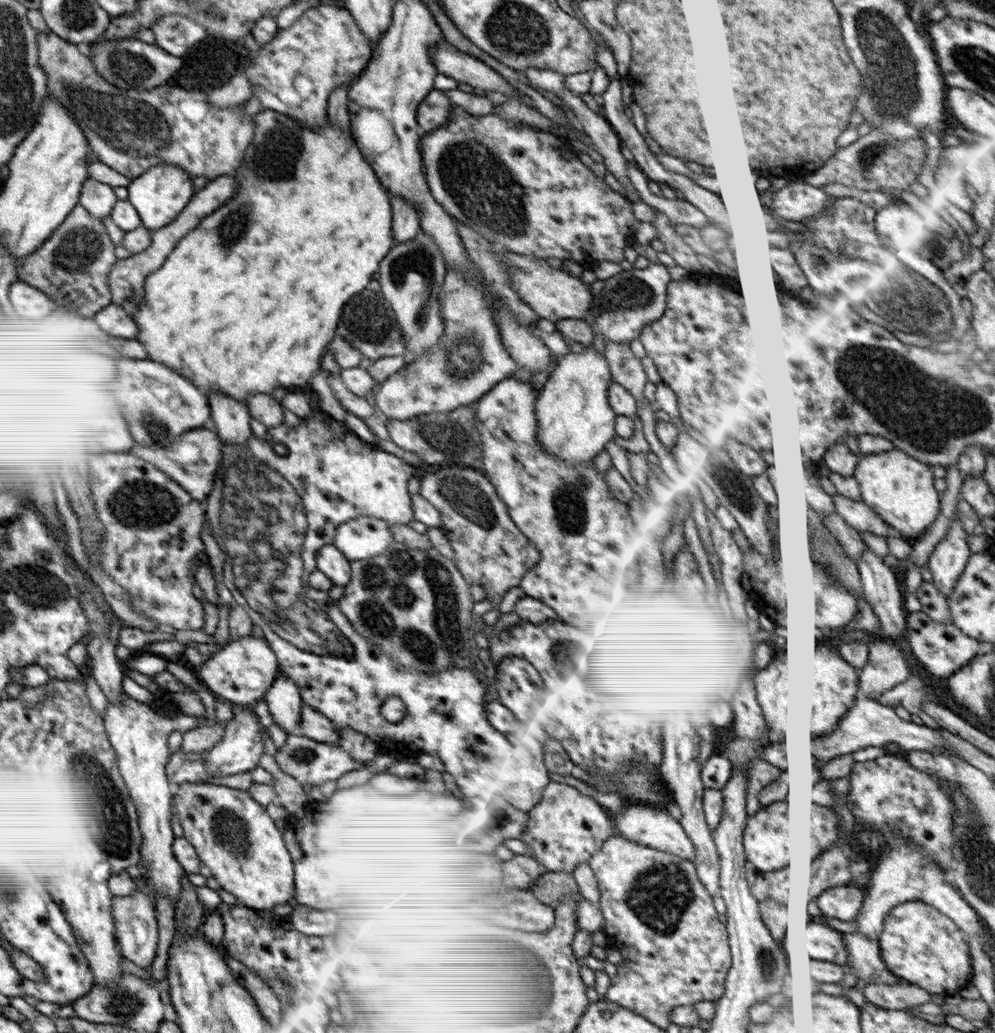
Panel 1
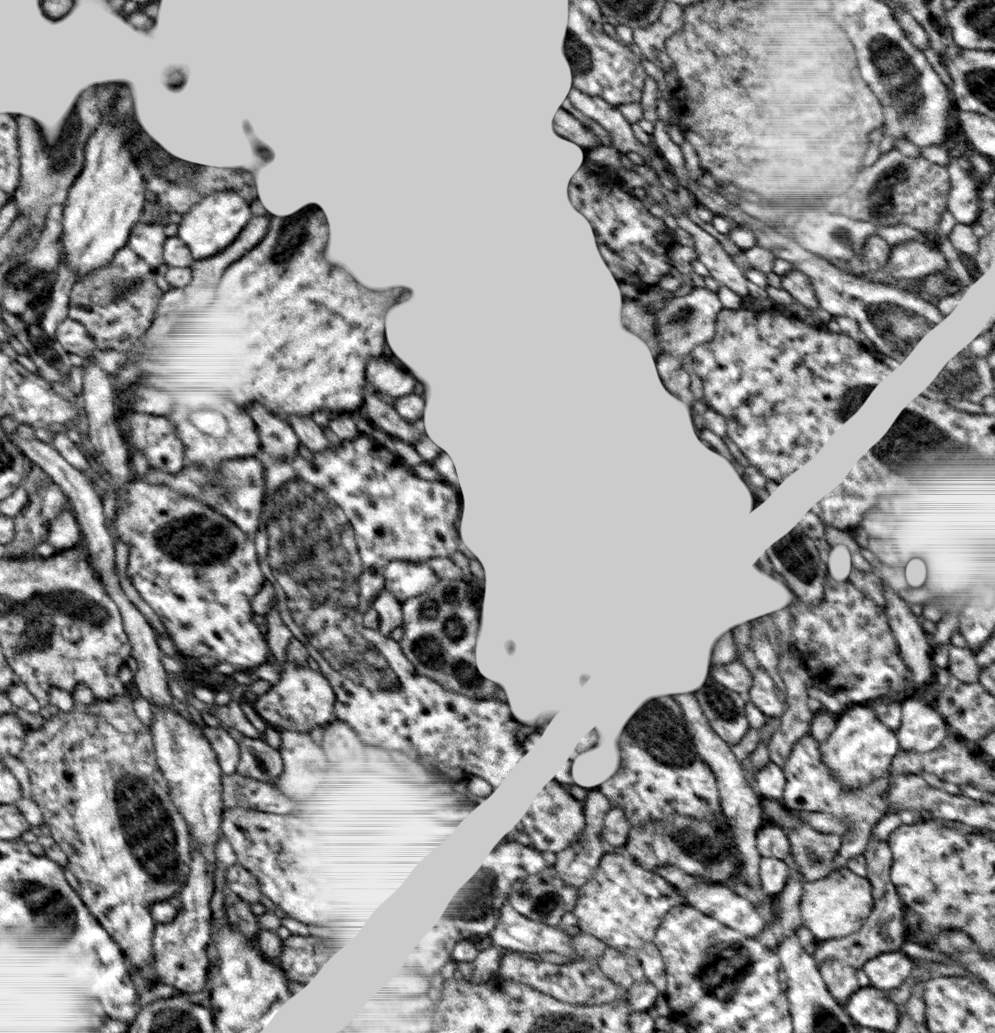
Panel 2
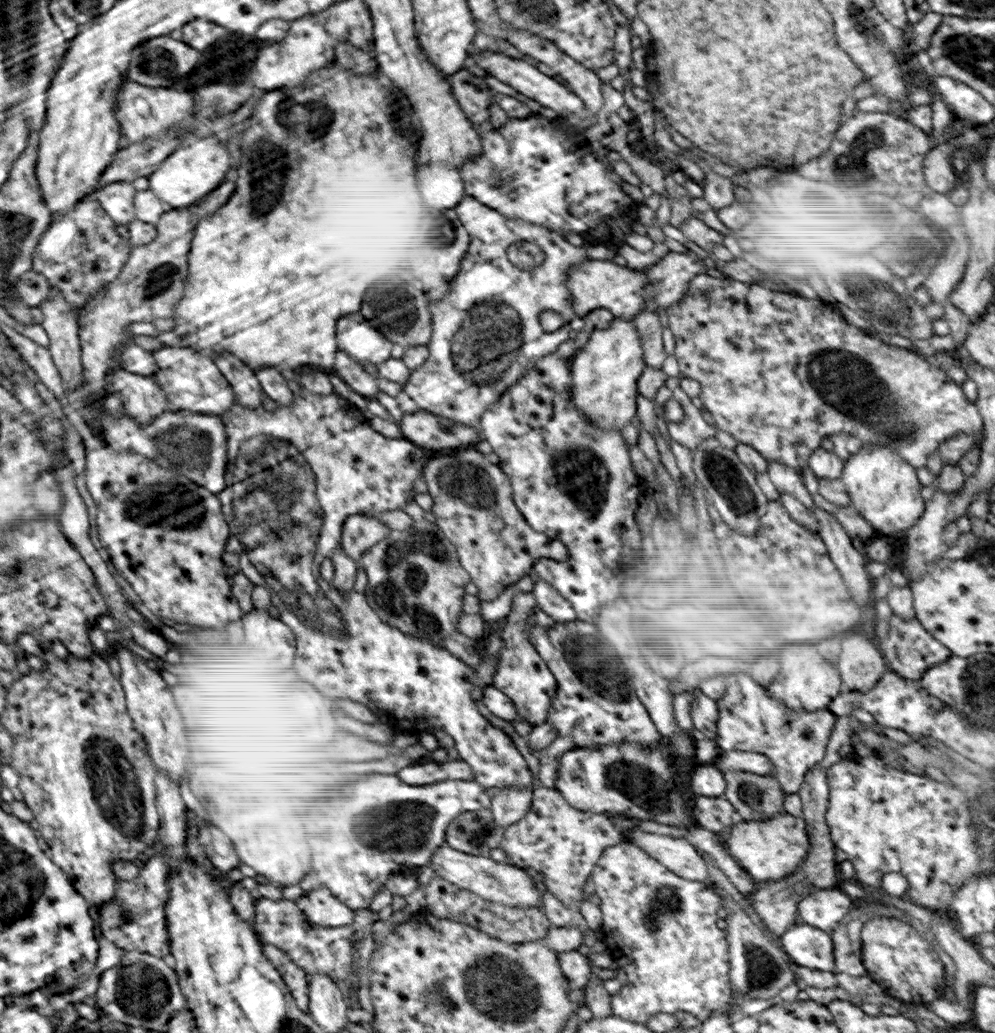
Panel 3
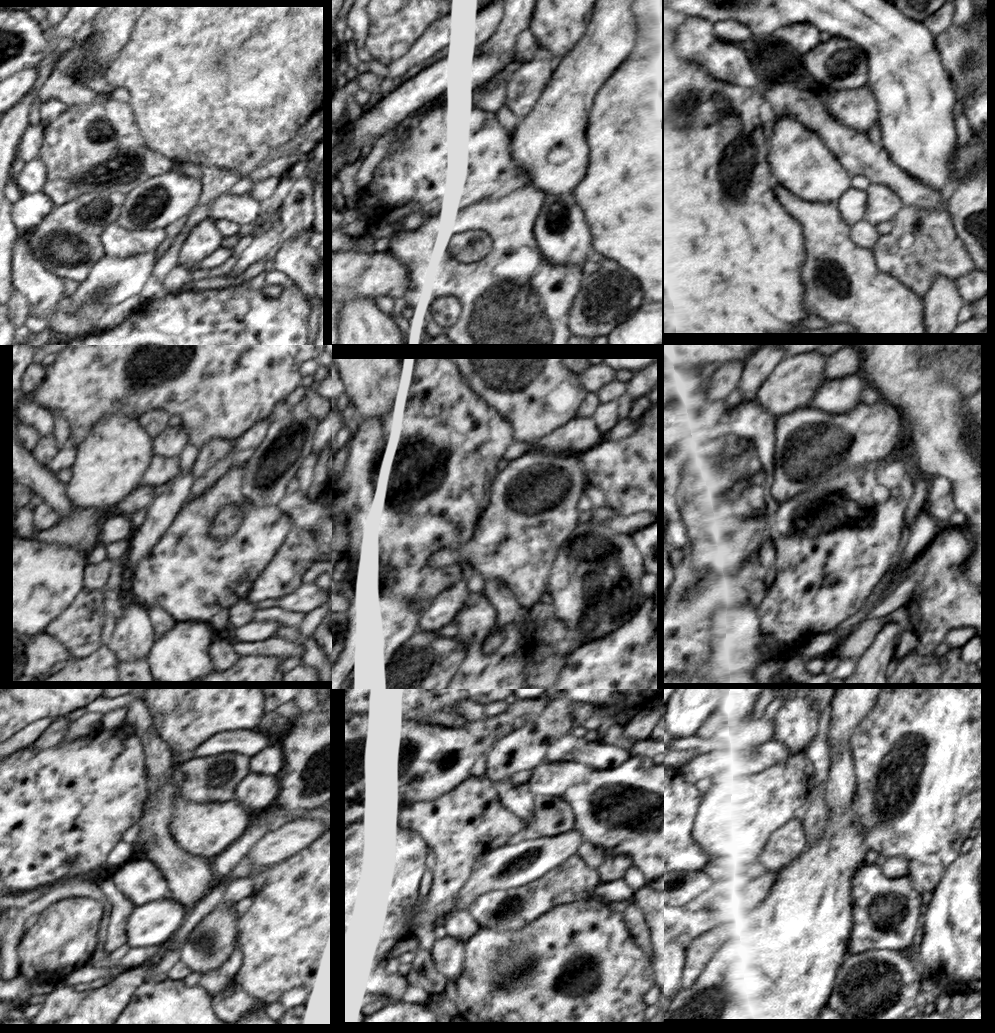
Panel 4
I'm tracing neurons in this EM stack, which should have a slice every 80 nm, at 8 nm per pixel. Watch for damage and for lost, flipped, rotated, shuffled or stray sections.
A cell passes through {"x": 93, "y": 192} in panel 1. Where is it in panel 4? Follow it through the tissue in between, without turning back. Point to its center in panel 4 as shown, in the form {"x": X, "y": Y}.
{"x": 881, "y": 204}

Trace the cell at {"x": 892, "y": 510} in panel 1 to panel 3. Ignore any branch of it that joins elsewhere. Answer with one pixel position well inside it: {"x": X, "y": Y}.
{"x": 885, "y": 490}

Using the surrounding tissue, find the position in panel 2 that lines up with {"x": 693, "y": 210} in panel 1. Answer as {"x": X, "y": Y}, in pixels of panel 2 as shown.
{"x": 742, "y": 236}

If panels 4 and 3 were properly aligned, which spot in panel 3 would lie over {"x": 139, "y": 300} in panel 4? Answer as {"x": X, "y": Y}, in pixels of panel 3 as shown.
{"x": 836, "y": 304}

